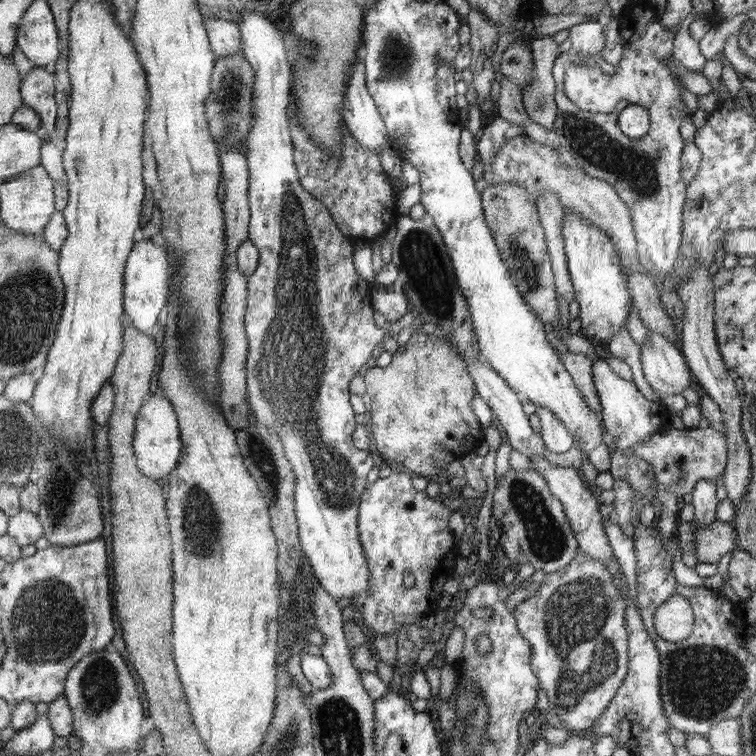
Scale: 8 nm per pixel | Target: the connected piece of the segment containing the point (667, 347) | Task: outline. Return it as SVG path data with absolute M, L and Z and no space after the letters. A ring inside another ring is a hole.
M649 332L640 347L641 367L648 384L662 398L680 394L690 386L692 374L687 357L666 336Z

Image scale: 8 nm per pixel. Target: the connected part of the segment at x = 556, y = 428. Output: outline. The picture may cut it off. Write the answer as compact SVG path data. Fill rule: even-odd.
M536 407L534 414L539 418L541 426L539 434L543 437L548 450L561 453L576 446L573 434L555 413L544 407Z

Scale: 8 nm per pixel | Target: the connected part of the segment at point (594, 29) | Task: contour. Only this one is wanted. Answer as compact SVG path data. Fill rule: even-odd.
M588 22L573 25L570 29L569 39L572 48L582 54L583 59L595 56L606 47L606 35L603 26L598 22Z

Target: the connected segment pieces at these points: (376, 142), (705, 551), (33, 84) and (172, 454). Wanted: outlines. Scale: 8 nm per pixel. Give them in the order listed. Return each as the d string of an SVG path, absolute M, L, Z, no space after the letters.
M360 48L351 75L348 76L343 121L360 144L380 154L389 136L373 96L365 86L364 55L365 50Z
M716 519L708 526L696 526L694 550L696 560L717 564L727 552L736 551L738 533L732 524Z
M34 67L23 81L23 98L27 108L36 110L43 120L40 129L42 139L55 132L57 102L54 98L56 74L49 74L45 67Z
M158 389L143 404L136 419L134 453L138 456L139 468L152 480L165 482L168 475L178 466L183 454L183 441L179 428L178 413L168 396Z

